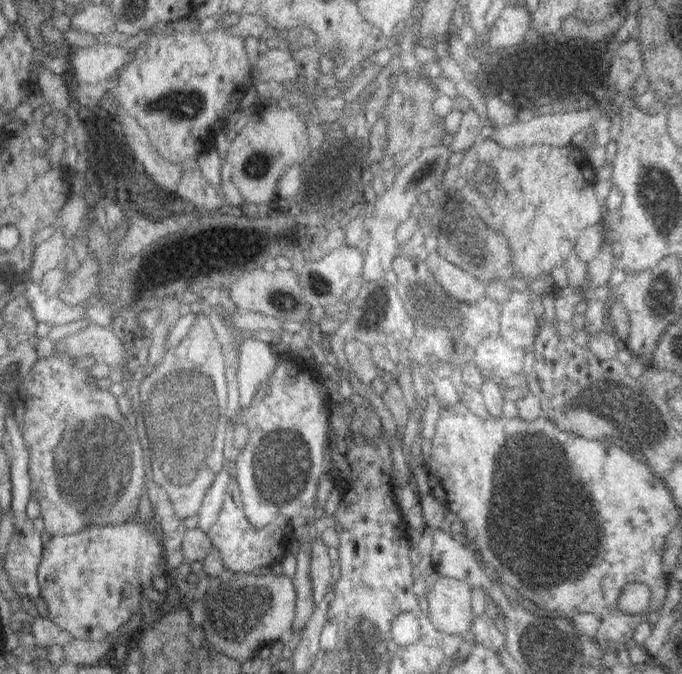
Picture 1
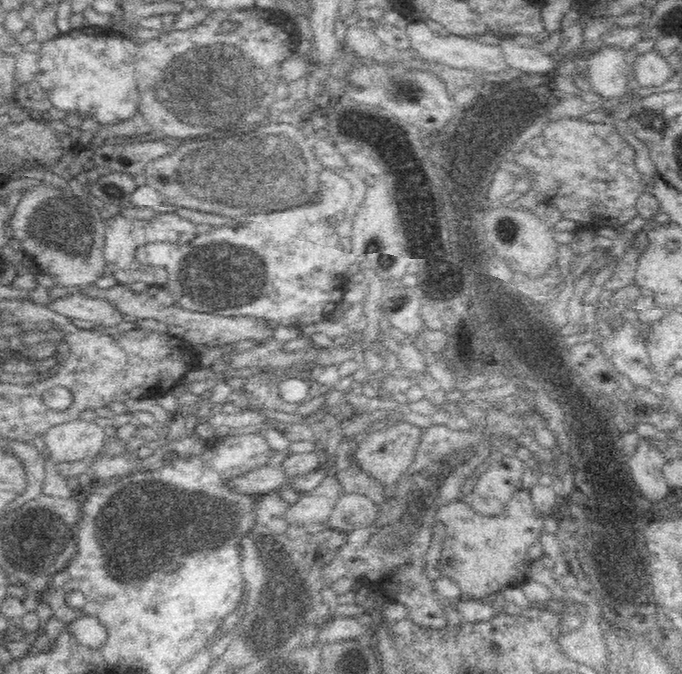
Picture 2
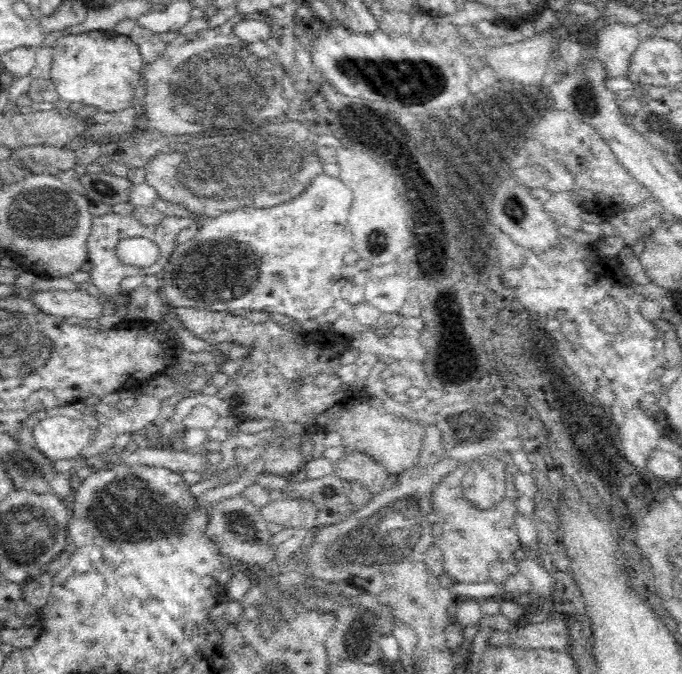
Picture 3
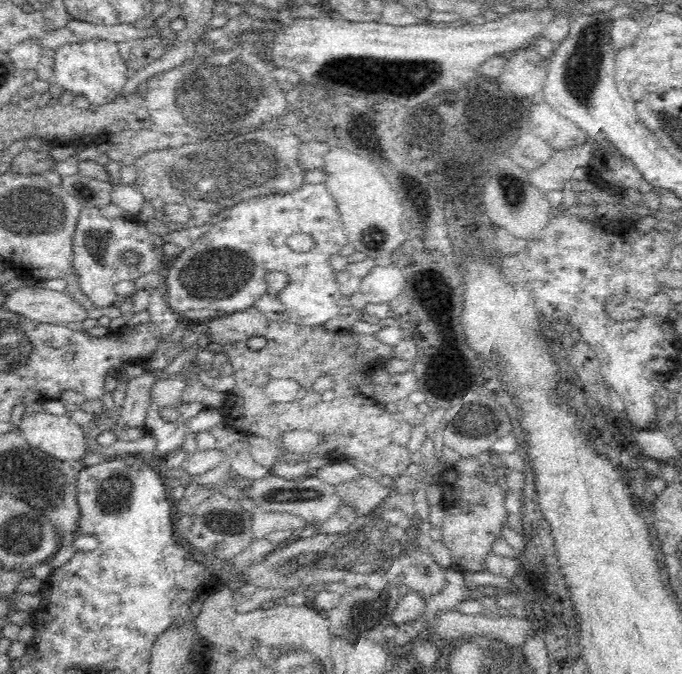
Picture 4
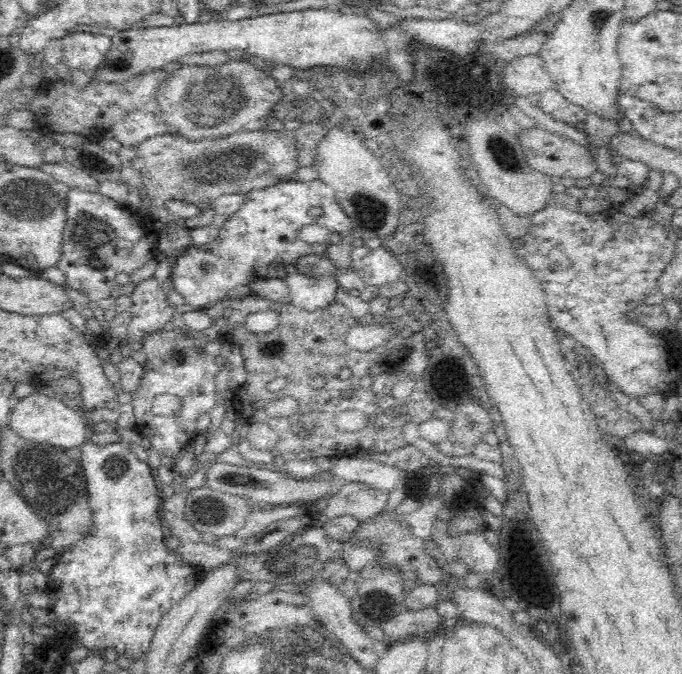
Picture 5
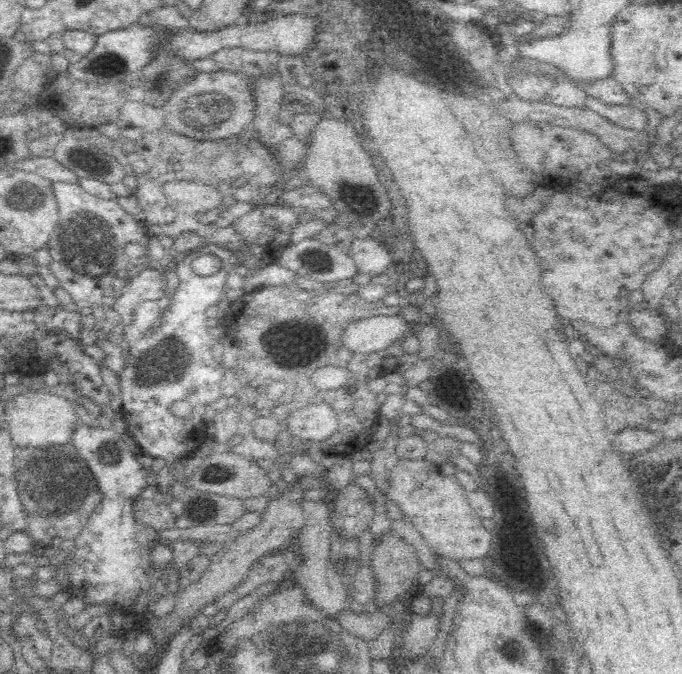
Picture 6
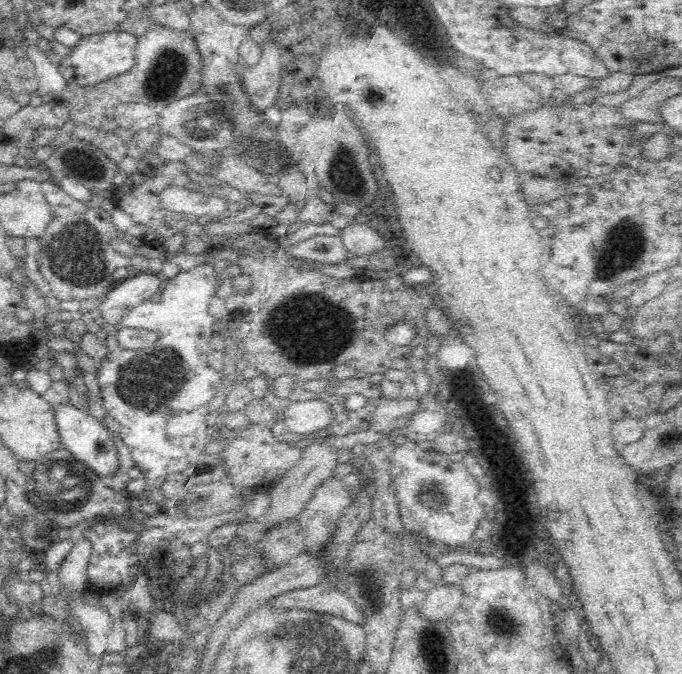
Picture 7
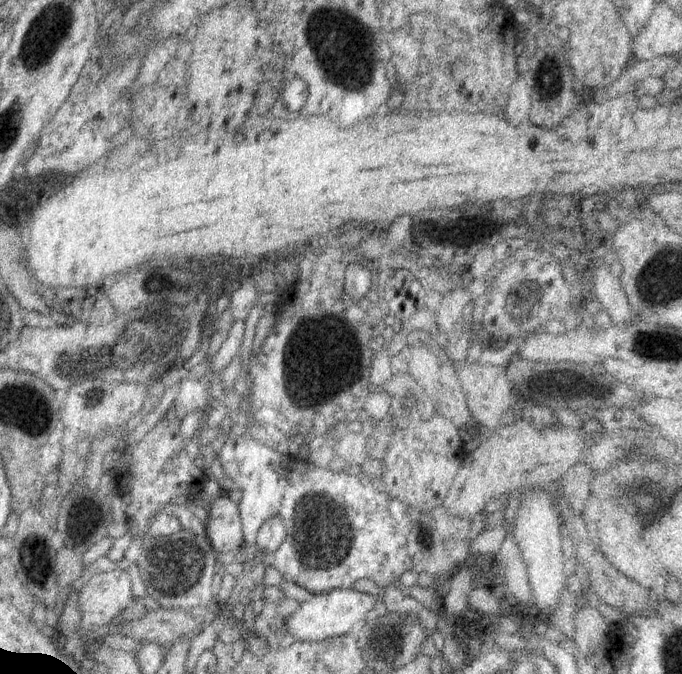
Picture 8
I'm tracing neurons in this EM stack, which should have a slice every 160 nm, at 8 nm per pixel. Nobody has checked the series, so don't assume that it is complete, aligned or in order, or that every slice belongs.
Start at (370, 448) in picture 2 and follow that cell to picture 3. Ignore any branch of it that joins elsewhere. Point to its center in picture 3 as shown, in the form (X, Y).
(355, 467)

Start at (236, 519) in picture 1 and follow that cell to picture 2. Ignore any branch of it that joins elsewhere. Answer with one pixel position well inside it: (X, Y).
(123, 235)

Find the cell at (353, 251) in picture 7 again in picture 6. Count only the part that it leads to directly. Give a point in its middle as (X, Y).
(371, 259)

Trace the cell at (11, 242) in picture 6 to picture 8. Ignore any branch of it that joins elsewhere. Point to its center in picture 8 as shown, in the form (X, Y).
(105, 596)

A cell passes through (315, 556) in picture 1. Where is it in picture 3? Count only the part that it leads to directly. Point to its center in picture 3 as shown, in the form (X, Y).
(70, 304)

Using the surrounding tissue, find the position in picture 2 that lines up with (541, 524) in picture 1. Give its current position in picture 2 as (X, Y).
(161, 537)

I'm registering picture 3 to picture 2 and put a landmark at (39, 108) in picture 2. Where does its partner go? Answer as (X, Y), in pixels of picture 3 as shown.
(47, 109)

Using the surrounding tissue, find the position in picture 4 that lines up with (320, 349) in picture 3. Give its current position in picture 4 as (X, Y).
(317, 355)

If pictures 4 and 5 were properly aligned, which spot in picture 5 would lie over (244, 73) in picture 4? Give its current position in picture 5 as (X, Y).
(247, 67)

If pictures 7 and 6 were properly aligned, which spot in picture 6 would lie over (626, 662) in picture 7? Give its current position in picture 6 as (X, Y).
(623, 668)

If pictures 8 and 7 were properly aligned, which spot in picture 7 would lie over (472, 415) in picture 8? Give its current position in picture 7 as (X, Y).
(311, 480)

